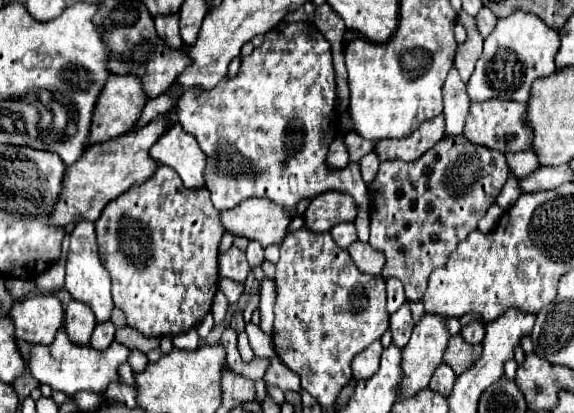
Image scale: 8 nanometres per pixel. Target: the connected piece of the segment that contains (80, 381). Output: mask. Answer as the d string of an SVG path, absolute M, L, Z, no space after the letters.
M59 328L59 334L55 334L55 340L49 346L31 346L31 356L27 360L29 374L39 384L49 384L53 390L61 390L69 396L73 396L79 390L89 390L95 394L103 394L109 386L109 382L117 382L117 366L129 358L129 348L113 342L107 350L95 350L91 346L77 346L69 340L65 328Z

